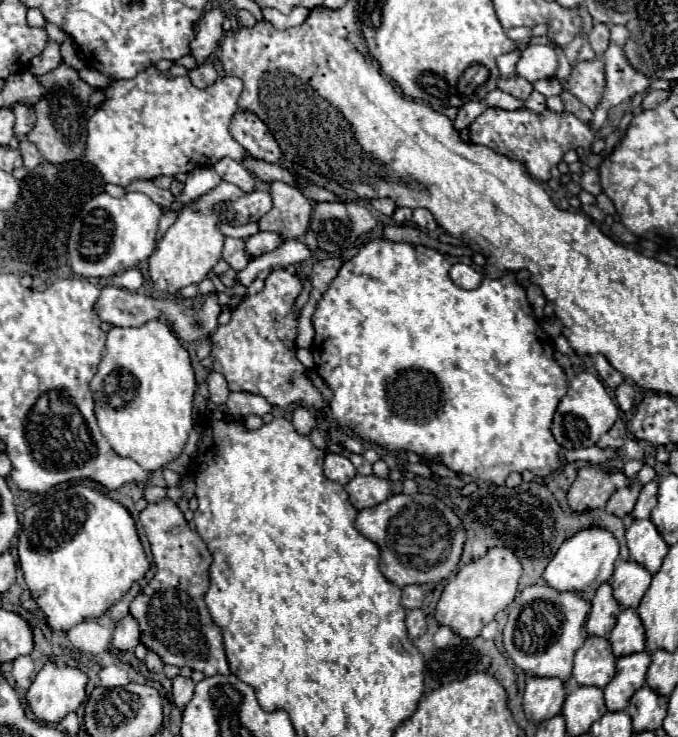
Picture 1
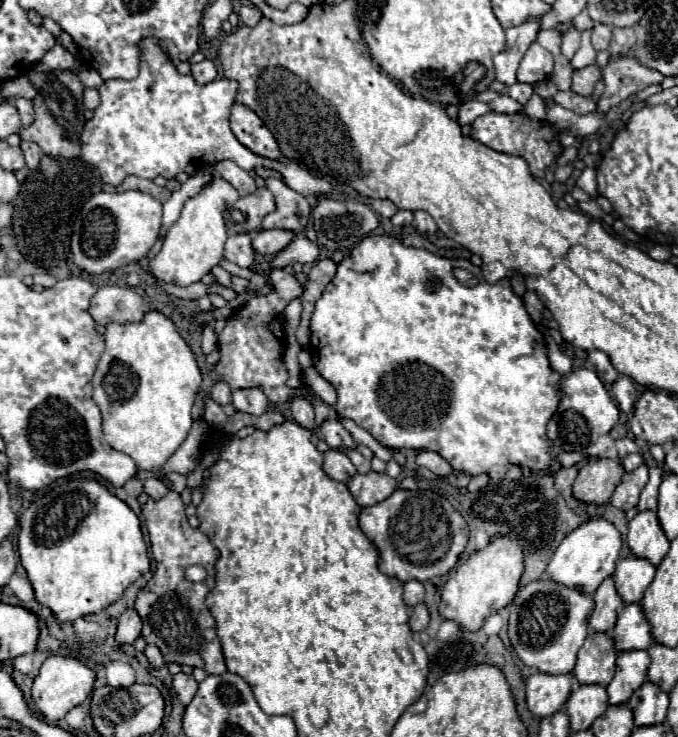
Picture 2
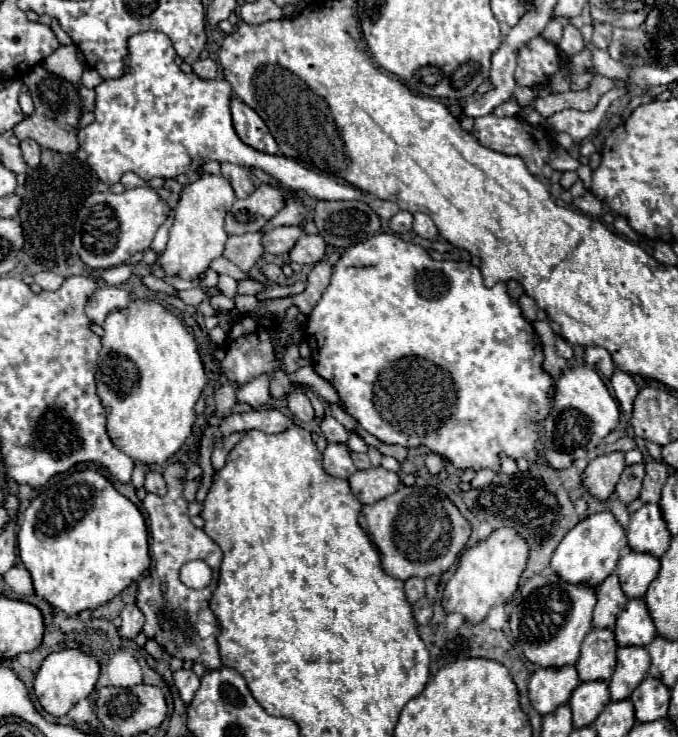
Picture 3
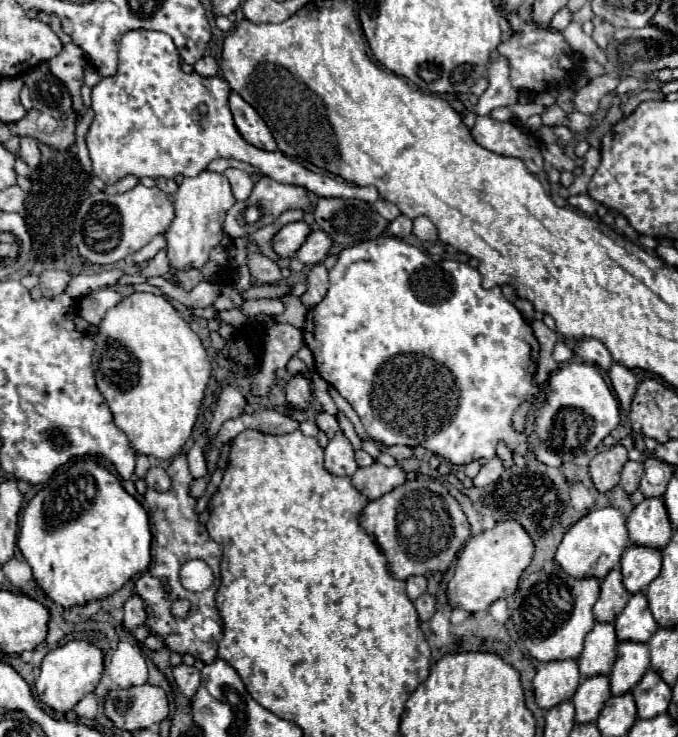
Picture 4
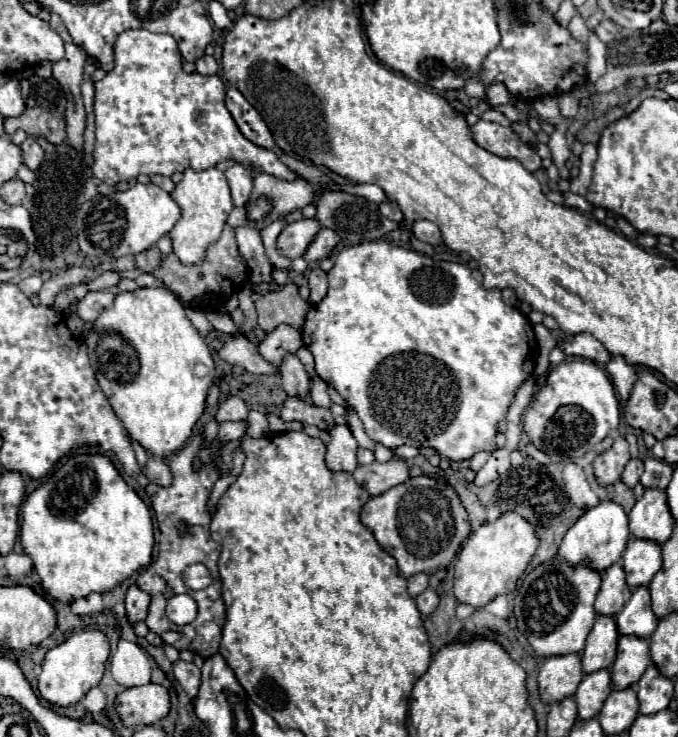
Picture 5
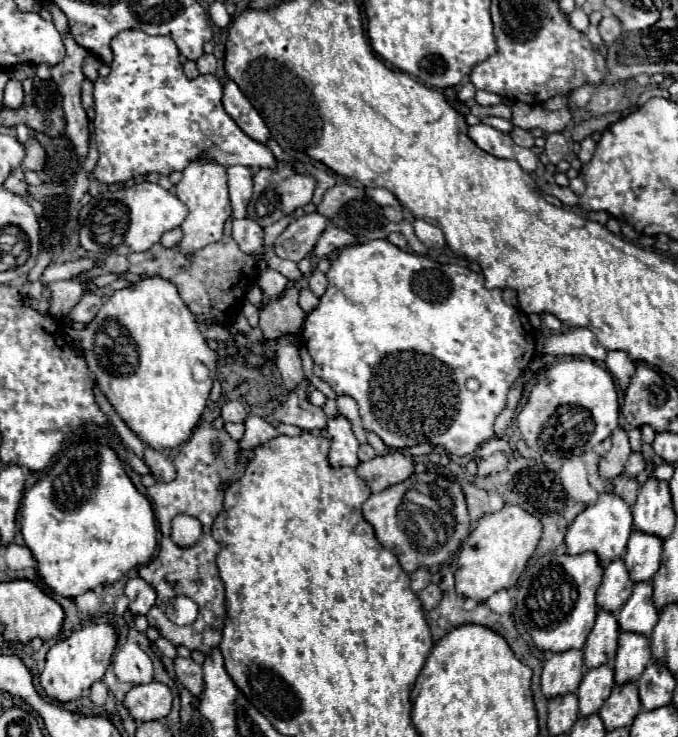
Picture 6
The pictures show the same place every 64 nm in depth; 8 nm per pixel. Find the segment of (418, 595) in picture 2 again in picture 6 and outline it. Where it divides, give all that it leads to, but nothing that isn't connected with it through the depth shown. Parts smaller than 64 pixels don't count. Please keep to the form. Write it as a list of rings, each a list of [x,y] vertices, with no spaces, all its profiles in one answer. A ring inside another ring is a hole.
[[[416,570],[414,574],[410,574],[410,588],[414,590],[414,592],[420,592],[420,590],[424,590],[428,584],[430,584],[430,572],[428,570]]]

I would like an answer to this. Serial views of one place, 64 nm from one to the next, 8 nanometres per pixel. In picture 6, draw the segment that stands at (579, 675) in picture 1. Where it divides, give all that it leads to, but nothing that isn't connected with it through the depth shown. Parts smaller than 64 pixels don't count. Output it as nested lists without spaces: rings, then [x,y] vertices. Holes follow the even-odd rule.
[[[600,610],[596,616],[596,624],[584,644],[584,664],[586,668],[598,668],[604,664],[612,664],[618,648],[620,626],[612,612]]]

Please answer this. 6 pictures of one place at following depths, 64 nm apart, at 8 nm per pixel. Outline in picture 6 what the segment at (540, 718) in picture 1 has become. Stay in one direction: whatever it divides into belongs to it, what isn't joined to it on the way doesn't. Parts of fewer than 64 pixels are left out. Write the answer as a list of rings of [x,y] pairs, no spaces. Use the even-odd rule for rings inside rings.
[[[582,650],[552,654],[552,658],[546,660],[542,668],[542,694],[546,698],[556,698],[576,692],[584,674],[582,658]]]

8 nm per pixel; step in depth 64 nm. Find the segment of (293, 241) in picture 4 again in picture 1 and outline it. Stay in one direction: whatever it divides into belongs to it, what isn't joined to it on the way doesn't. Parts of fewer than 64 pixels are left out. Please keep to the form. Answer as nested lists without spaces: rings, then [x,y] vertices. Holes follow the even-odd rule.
[[[258,232],[258,234],[250,236],[250,238],[246,238],[244,248],[246,248],[248,258],[256,258],[256,256],[260,256],[264,252],[276,250],[280,244],[282,244],[282,240],[274,232]]]

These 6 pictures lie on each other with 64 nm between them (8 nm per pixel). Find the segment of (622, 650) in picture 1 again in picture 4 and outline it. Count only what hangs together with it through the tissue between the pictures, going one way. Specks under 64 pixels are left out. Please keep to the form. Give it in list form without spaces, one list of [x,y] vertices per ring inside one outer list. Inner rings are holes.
[[[642,592],[632,594],[630,602],[622,610],[622,614],[614,622],[618,642],[632,640],[632,642],[648,642],[652,634],[658,630],[658,624],[648,608],[648,600]]]

